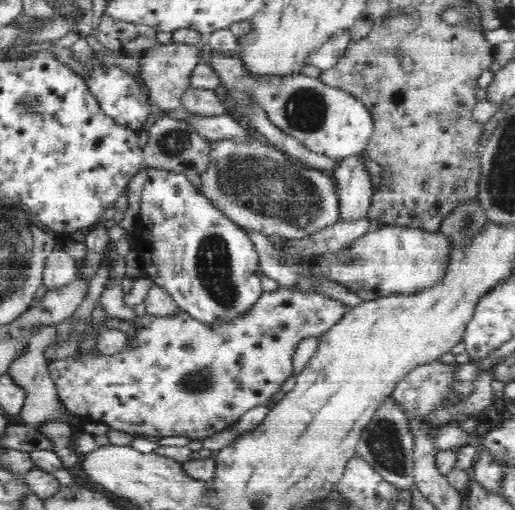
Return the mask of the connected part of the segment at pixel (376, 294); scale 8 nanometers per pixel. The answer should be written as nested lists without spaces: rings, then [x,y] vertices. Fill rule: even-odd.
[[[381,226],[368,231],[352,241],[352,247],[346,251],[334,251],[321,254],[322,259],[310,269],[316,280],[332,280],[358,294],[362,301],[374,301],[394,293],[416,293],[438,281],[446,273],[450,261],[450,249],[453,241],[437,232],[426,232],[420,228]]]

